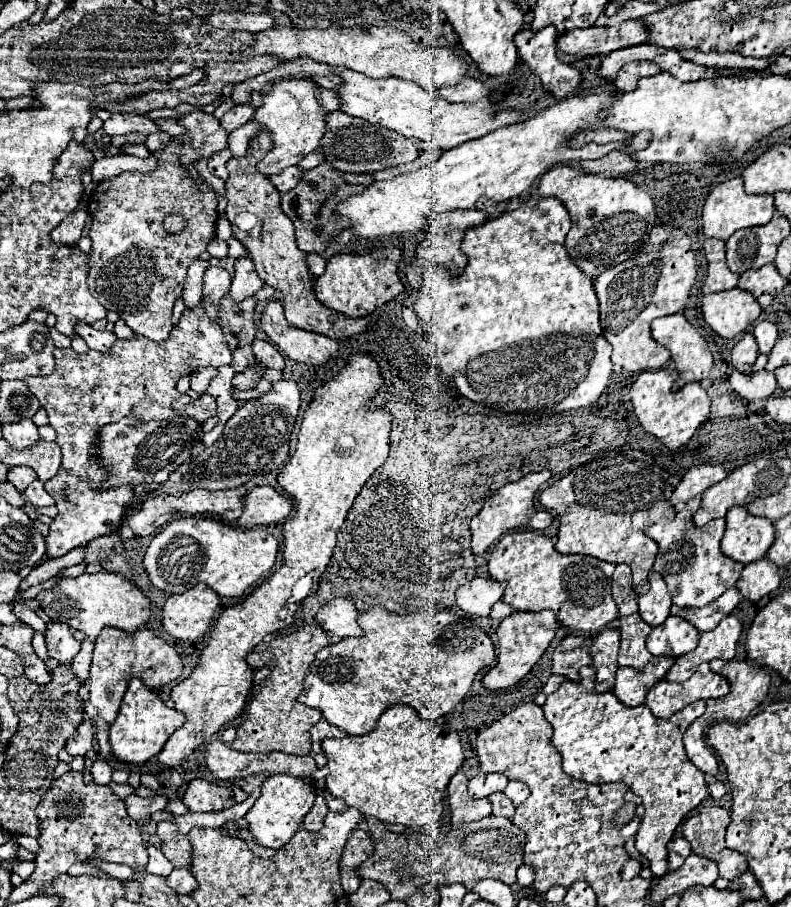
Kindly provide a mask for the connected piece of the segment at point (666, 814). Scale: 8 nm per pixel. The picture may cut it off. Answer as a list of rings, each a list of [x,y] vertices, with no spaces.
[[[593,667],[581,669],[579,681],[565,681],[555,693],[547,697],[543,705],[545,719],[553,727],[553,745],[559,749],[563,757],[563,771],[573,779],[587,783],[615,783],[623,781],[635,795],[643,799],[645,815],[637,833],[637,851],[649,859],[649,869],[653,877],[663,877],[667,873],[667,843],[673,839],[677,825],[685,819],[685,815],[695,809],[703,799],[709,797],[707,783],[703,771],[699,771],[683,749],[683,733],[687,727],[705,713],[705,701],[697,701],[667,721],[653,717],[647,705],[625,707],[613,693],[597,693],[595,691],[595,671]]]

